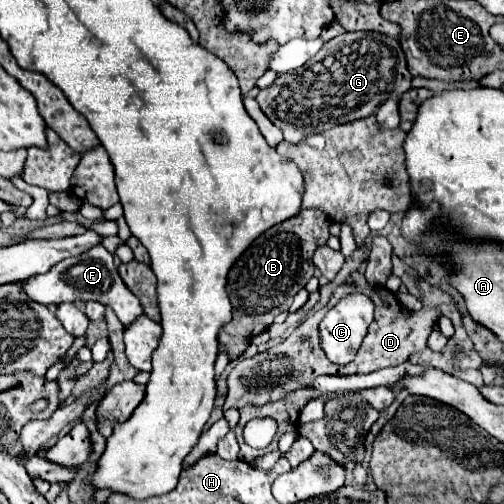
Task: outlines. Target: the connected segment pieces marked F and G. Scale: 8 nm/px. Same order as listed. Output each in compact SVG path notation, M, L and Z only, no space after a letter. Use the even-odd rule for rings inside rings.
M96 246L88 252L84 252L82 256L66 258L66 260L58 262L54 268L50 268L50 272L24 280L22 290L30 296L30 300L44 304L44 306L62 304L62 302L80 304L80 302L96 300L104 306L112 306L112 310L116 312L116 316L120 318L124 328L128 328L138 316L142 316L140 300L124 286L122 278L118 276L118 270L114 266L114 256L104 246Z
M346 32L320 48L320 60L294 72L278 74L272 86L258 92L256 100L262 112L284 132L284 140L298 144L308 134L326 132L338 124L376 114L384 100L402 96L410 88L410 80L412 76L396 38L378 32Z

